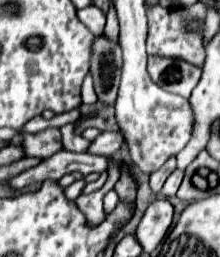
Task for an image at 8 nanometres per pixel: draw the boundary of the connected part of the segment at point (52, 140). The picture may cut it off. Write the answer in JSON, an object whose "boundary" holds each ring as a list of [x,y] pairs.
{"boundary":[[[39,132],[39,134],[27,134],[25,140],[27,156],[35,156],[41,160],[51,158],[55,152],[59,152],[61,146],[61,132]]]}

